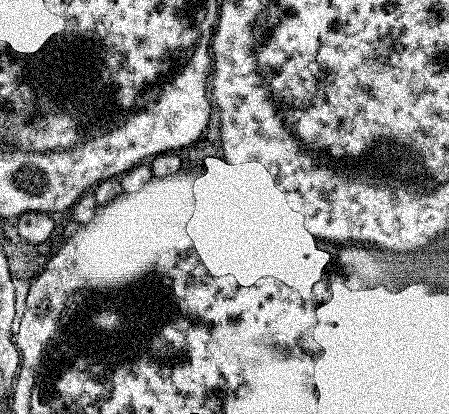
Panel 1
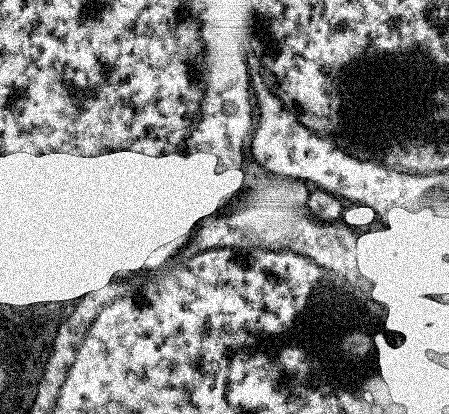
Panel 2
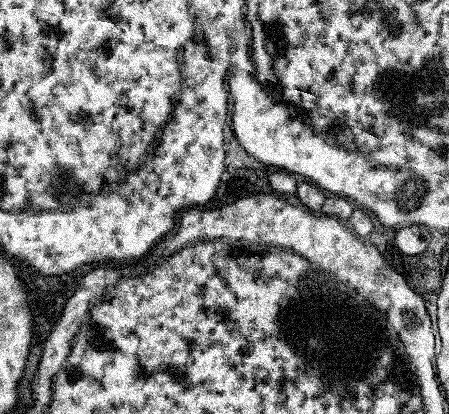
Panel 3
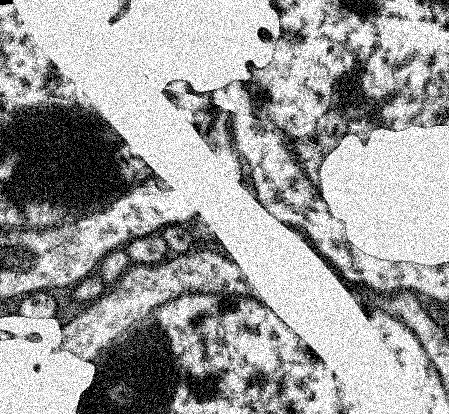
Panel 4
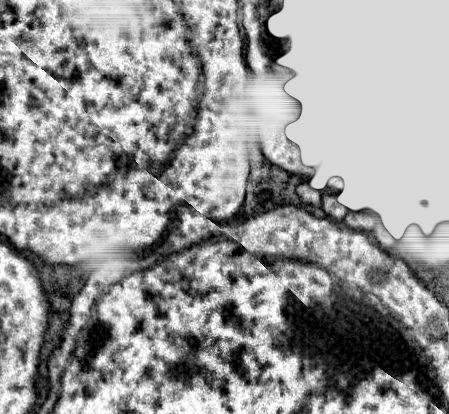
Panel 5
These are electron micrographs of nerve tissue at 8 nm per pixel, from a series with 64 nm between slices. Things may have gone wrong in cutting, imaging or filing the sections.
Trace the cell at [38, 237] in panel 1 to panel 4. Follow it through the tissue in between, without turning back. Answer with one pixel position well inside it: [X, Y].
[37, 309]

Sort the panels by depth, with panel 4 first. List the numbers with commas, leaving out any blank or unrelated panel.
4, 2, 1, 3, 5

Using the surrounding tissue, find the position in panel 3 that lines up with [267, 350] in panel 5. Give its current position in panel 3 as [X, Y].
[263, 352]

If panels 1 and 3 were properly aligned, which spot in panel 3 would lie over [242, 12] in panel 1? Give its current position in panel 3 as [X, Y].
[228, 46]

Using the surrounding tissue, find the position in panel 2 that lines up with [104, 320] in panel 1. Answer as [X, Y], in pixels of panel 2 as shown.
[363, 343]

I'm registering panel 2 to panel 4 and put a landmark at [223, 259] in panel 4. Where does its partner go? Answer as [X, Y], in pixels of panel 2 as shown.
[238, 214]

